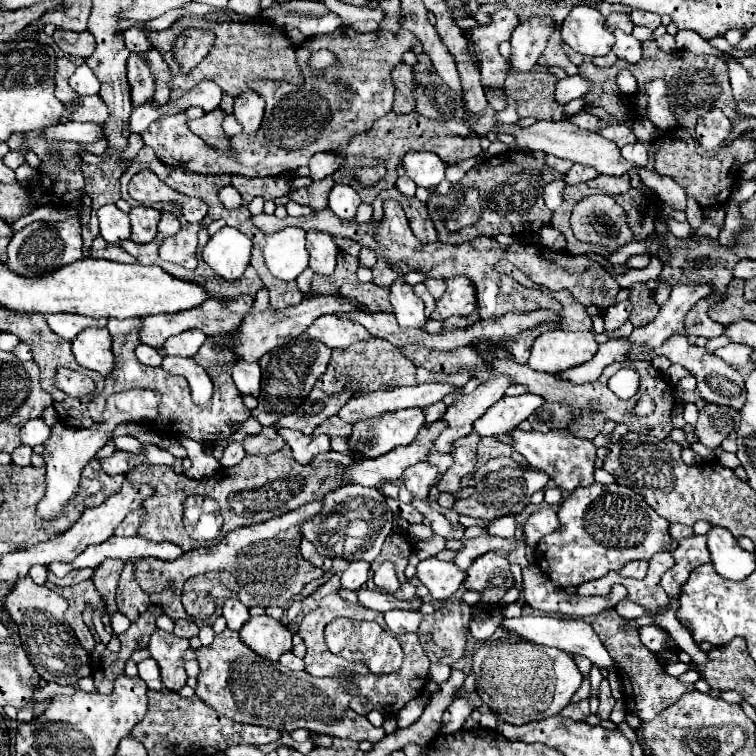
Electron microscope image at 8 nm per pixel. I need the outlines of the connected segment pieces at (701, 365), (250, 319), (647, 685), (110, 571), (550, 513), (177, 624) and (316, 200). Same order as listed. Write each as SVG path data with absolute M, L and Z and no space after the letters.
M674 335L672 339L668 339L664 345L656 347L656 349L646 349L646 347L640 347L640 345L634 343L632 351L628 353L628 359L632 359L632 361L652 361L658 355L666 355L672 363L680 363L690 373L694 373L696 379L698 379L698 391L708 403L720 403L720 405L728 405L728 407L734 407L734 409L744 407L746 387L744 387L742 375L732 365L724 363L724 359L720 359L718 355L708 353L708 351L696 347L696 345L690 345L684 335Z
M262 287L256 293L252 311L246 315L246 319L242 321L242 325L234 333L236 339L238 339L236 355L240 359L244 359L244 361L258 361L264 353L272 351L274 347L280 347L280 345L288 343L290 339L302 335L320 315L334 313L334 311L352 311L352 309L358 309L358 305L352 303L350 299L346 299L346 297L340 297L340 295L318 295L318 297L304 297L300 305L294 305L294 307L288 307L284 311L276 311L274 313L269 306L268 289Z
M614 609L604 611L600 615L596 615L592 619L592 629L598 633L600 641L604 643L604 647L608 649L608 653L612 655L614 663L616 663L616 671L620 673L620 683L624 687L624 703L626 709L634 715L638 715L642 721L650 721L654 719L660 711L664 711L666 707L670 707L672 703L676 703L684 693L694 691L694 685L690 683L682 683L680 679L668 675L664 671L664 663L658 659L656 653L652 653L648 647L642 645L638 629L626 629L630 621L620 617Z
M106 559L102 565L96 567L94 577L92 577L96 589L102 593L108 617L118 613L118 607L116 607L116 587L118 587L120 571L122 571L122 567L120 567L118 559Z
M552 507L540 509L532 513L526 523L524 523L524 533L526 533L526 543L528 547L534 547L544 535L560 529L560 519Z
M178 619L178 621L174 621L172 633L178 637L184 637L184 639L192 639L198 635L198 625L194 621L188 621L188 619L182 619L182 621Z
M328 175L320 181L314 181L312 185L308 187L302 187L302 189L296 189L290 193L290 199L300 203L300 205L306 205L314 211L322 211L328 207L328 195L330 195L330 189L334 187L334 177Z

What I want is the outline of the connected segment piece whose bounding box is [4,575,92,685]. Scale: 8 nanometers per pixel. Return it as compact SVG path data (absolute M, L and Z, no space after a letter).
M26 575L14 583L12 591L4 599L4 605L14 623L20 625L18 629L24 651L44 681L54 681L58 685L74 685L78 679L92 675L92 669L88 665L90 657L80 647L74 631L64 619L64 611L68 607L68 601L64 597L44 585L36 585Z

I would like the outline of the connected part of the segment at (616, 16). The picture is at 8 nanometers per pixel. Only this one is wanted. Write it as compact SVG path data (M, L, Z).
M616 11L606 17L606 25L616 25L618 29L622 29L626 33L630 33L634 27L634 23L630 21L630 17L626 13L616 13Z

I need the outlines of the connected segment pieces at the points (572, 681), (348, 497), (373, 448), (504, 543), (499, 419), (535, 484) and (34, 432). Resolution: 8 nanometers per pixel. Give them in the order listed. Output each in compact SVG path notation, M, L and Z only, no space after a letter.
M498 639L490 645L478 647L472 659L472 669L478 675L476 693L480 695L482 703L486 703L500 719L512 725L556 715L570 703L572 695L582 683L582 673L572 657L568 657L564 651L528 641Z
M346 485L330 491L324 497L322 511L312 519L306 521L300 531L304 539L314 543L320 555L326 557L340 557L346 561L368 561L372 563L382 549L384 539L394 529L394 513L386 505L384 495L374 487L362 485Z
M402 409L384 415L382 419L354 423L354 431L348 437L348 443L364 459L380 457L398 445L410 445L424 423L424 409Z
M480 535L476 539L466 541L466 545L458 551L458 557L454 559L454 563L466 571L476 557L480 557L480 555L484 555L488 551L504 551L504 553L510 553L516 547L518 547L518 539L516 537L490 537L490 535Z
M524 393L520 397L502 397L474 423L474 431L480 437L508 433L528 419L530 413L534 413L542 403L544 399L532 393Z
M502 469L498 473L489 473L482 483L475 486L476 493L470 499L464 501L456 501L454 503L454 511L460 515L468 515L468 517L476 517L476 519L496 519L502 515L520 515L522 509L530 503L530 495L534 491L540 491L548 485L548 475L544 475L544 471L536 471L536 469Z
M32 419L28 421L22 431L20 431L20 437L22 437L22 443L24 445L40 445L40 443L46 443L48 441L48 435L50 435L50 425L44 423L44 419Z

